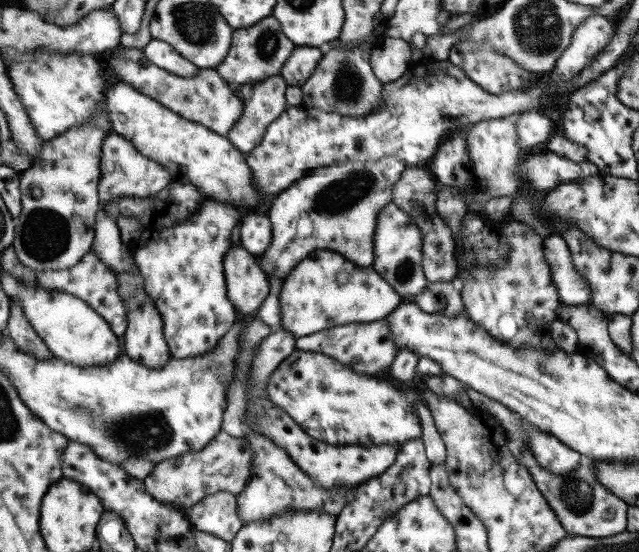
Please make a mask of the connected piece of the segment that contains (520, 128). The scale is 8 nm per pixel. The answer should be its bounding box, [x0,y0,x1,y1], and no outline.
[515,110,553,148]

